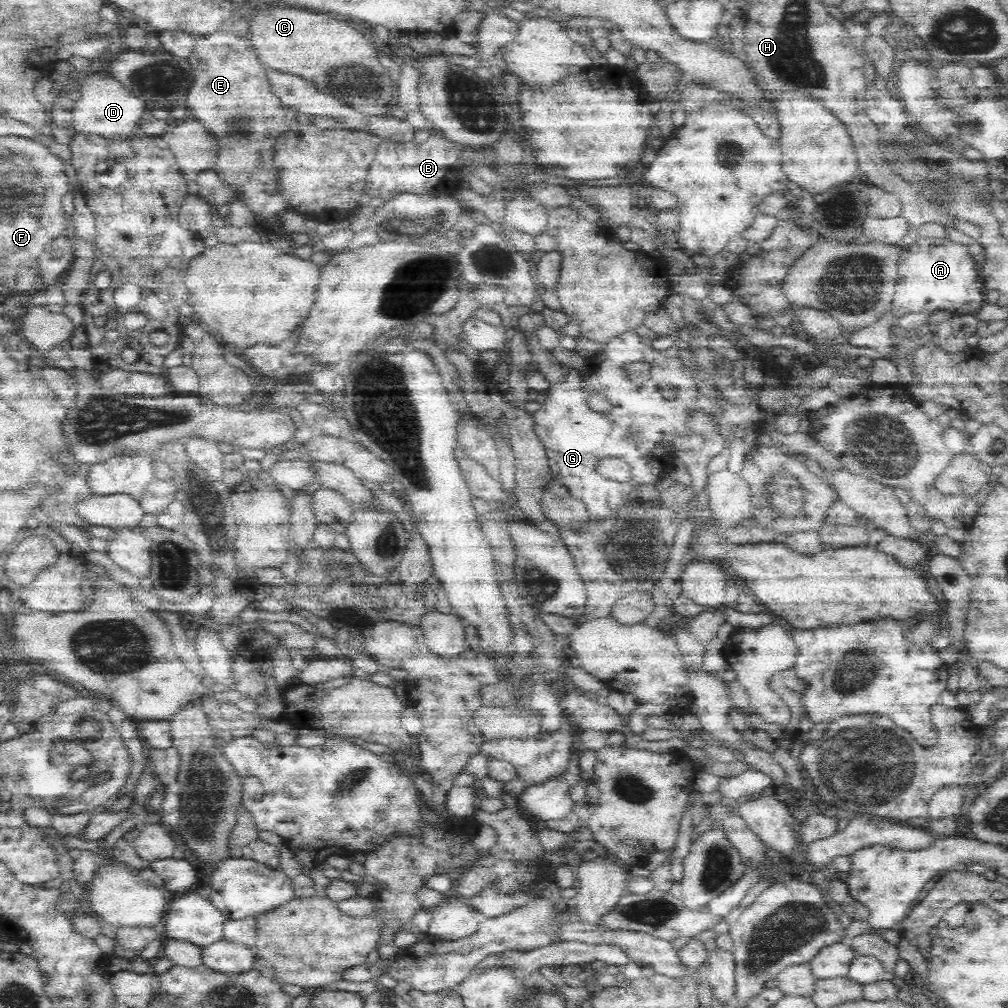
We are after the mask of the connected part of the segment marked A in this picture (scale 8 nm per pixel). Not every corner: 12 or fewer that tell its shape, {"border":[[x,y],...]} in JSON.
{"border":[[918,237],[900,251],[891,310],[984,303],[964,246]]}

